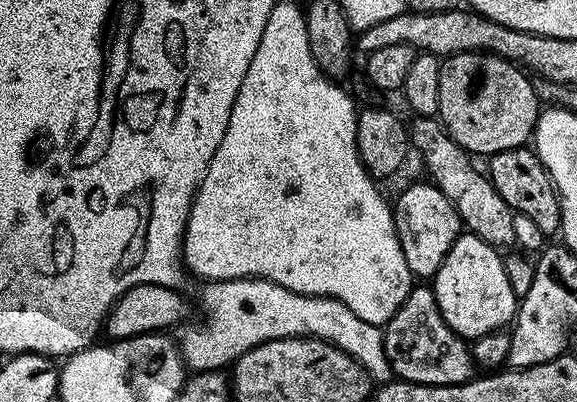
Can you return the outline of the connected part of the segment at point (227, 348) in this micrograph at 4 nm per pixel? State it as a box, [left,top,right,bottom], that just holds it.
[178,279,393,384]

